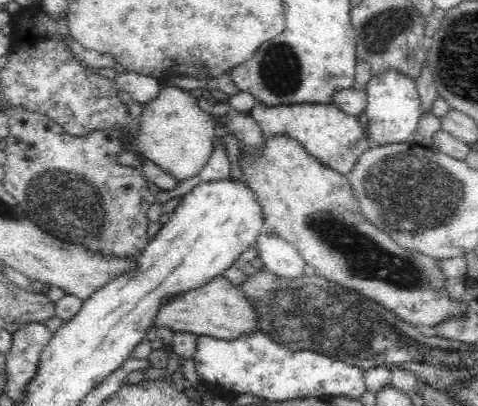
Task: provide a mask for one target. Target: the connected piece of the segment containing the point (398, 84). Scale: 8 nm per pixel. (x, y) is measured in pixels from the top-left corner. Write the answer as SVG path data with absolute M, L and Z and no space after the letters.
M385 70L371 77L365 90L368 99L365 109L365 115L369 121L367 124L368 137L375 139L380 146L411 142L411 135L417 129L417 123L422 115L416 80L399 72L399 70Z

